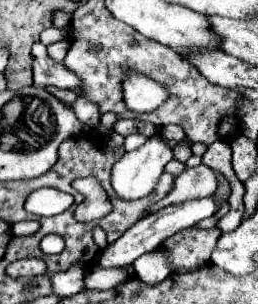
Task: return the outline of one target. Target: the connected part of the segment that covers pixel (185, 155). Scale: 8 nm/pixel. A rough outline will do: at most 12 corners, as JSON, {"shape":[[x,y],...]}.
{"shape":[[185,141],[173,147],[173,157],[185,163],[193,153]]}

